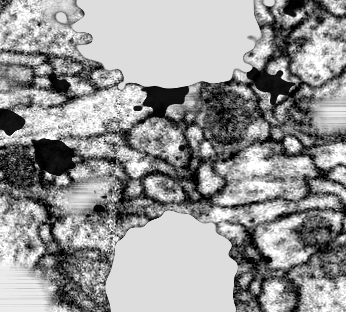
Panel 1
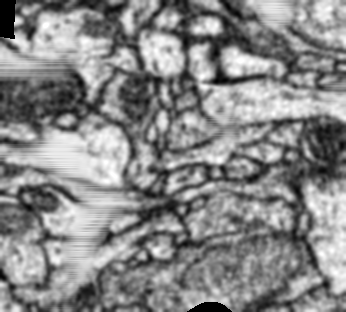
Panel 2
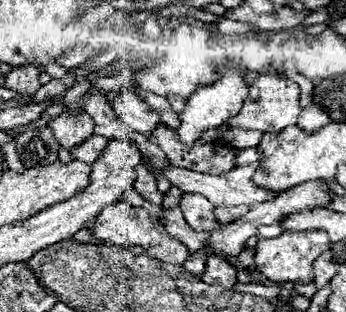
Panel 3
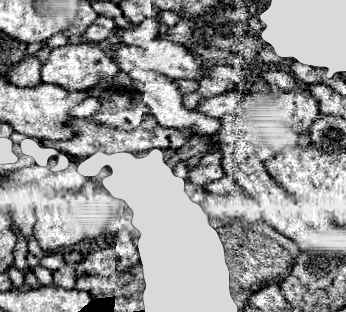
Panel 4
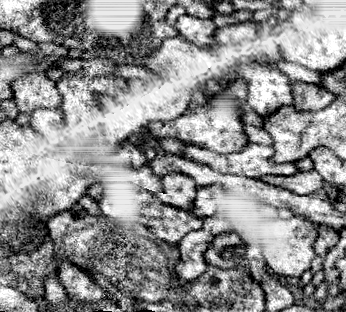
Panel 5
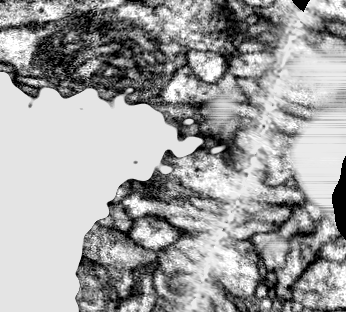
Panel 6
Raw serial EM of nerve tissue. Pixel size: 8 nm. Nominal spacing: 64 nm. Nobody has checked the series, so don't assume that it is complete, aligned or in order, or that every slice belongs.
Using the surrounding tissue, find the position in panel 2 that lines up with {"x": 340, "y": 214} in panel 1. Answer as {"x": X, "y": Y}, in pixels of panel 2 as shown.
{"x": 20, "y": 183}

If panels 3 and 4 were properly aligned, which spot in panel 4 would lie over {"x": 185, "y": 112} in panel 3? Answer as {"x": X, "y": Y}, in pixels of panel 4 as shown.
{"x": 173, "y": 93}

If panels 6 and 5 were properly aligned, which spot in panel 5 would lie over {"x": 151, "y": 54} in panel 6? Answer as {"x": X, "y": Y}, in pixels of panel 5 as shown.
{"x": 145, "y": 21}

